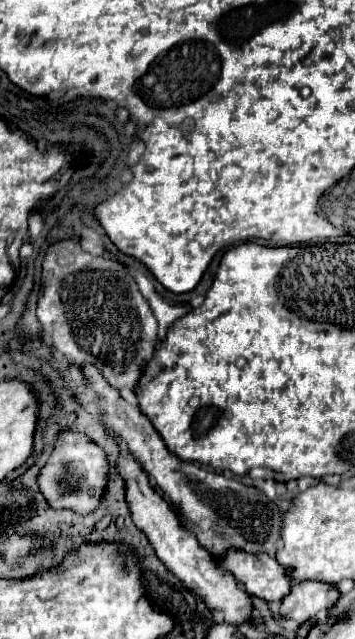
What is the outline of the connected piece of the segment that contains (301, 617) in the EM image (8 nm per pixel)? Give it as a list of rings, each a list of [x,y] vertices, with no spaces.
[[[293,581],[289,593],[281,601],[281,617],[293,619],[297,623],[313,619],[319,611],[327,611],[339,593],[335,589],[327,591],[327,585],[321,581]]]

